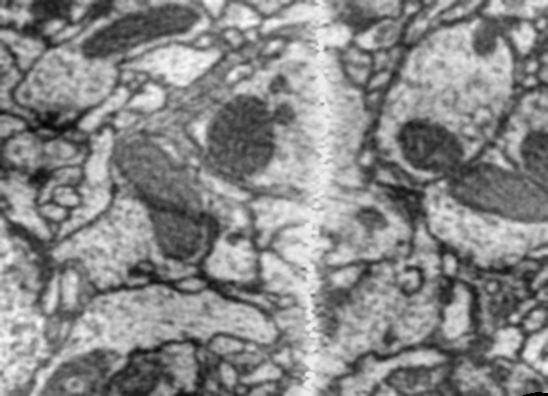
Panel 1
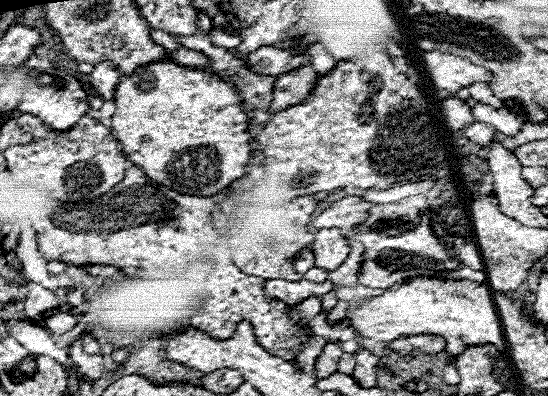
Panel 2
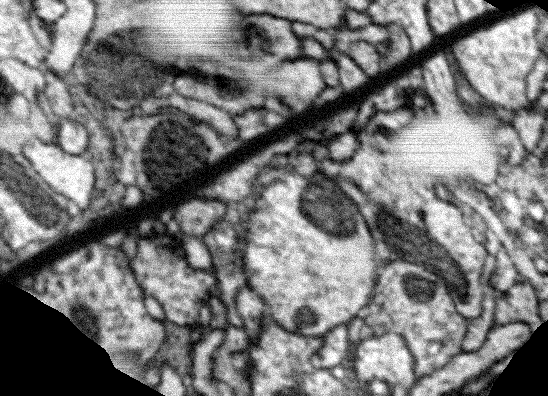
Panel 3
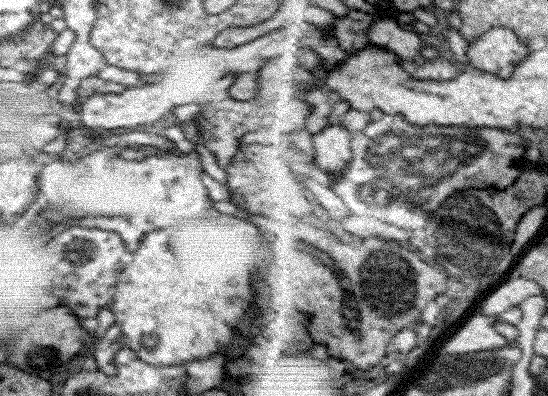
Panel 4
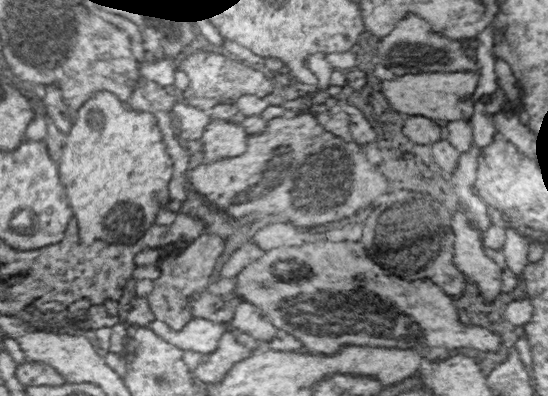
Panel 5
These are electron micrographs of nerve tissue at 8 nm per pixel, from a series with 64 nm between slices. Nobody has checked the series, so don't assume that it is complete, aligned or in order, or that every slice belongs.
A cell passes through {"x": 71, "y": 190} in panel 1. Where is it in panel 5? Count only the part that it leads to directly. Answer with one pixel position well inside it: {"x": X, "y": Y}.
{"x": 492, "y": 237}

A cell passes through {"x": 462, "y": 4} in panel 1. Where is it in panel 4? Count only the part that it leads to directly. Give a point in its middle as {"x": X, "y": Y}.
{"x": 200, "y": 374}

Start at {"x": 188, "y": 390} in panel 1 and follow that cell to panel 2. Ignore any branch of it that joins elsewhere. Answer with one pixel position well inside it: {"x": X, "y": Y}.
{"x": 482, "y": 370}

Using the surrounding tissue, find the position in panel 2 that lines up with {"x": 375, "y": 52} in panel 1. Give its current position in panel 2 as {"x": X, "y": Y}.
{"x": 271, "y": 77}

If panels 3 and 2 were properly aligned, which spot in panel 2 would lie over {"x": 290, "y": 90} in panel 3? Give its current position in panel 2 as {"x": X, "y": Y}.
{"x": 332, "y": 249}

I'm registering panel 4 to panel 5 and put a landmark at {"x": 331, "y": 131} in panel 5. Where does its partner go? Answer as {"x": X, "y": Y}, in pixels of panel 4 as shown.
{"x": 393, "y": 329}

